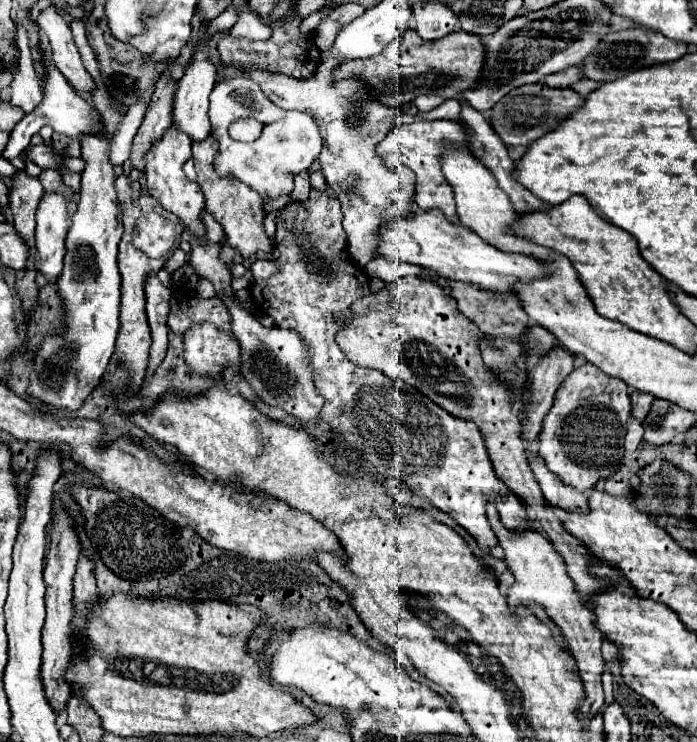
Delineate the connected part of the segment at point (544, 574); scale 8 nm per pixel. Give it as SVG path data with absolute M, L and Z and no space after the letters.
M487 503L487 517L489 517L489 523L491 523L503 551L505 551L507 567L511 569L511 573L515 577L515 583L507 595L507 603L519 605L519 603L527 603L527 601L537 601L547 609L547 615L555 621L555 625L561 629L563 637L567 639L571 655L575 657L576 667L579 669L580 679L583 679L583 685L585 685L587 699L581 707L581 715L585 719L595 715L601 709L601 705L605 703L603 685L601 685L601 675L605 671L605 661L601 657L603 633L595 627L595 611L591 611L591 607L583 603L583 599L579 597L579 593L575 589L575 583L571 581L571 577L565 571L563 557L559 555L559 551L553 547L553 543L543 533L535 531L533 527L527 527L527 531L523 531L523 533L507 531L507 527L503 527L503 523L499 519L495 503Z

